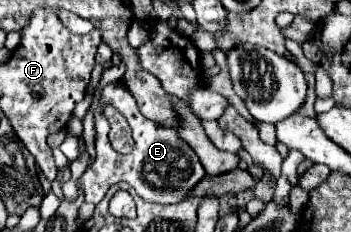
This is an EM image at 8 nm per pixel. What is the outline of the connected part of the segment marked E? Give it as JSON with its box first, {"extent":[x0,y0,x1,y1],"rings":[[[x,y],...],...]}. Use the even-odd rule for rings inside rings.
{"extent":[80,82,206,204],"rings":[[[122,82],[108,84],[102,90],[100,104],[94,110],[94,128],[96,128],[96,162],[80,178],[84,188],[84,200],[90,204],[98,204],[104,198],[106,190],[116,182],[128,182],[146,202],[176,204],[182,202],[188,196],[188,192],[194,190],[194,186],[206,176],[196,152],[178,136],[176,130],[144,118],[136,106],[134,96]],[[106,104],[112,104],[128,120],[128,126],[132,130],[134,150],[126,156],[118,156],[114,150],[110,150],[110,142],[106,136],[106,118],[102,114],[102,108],[106,108]]]}

